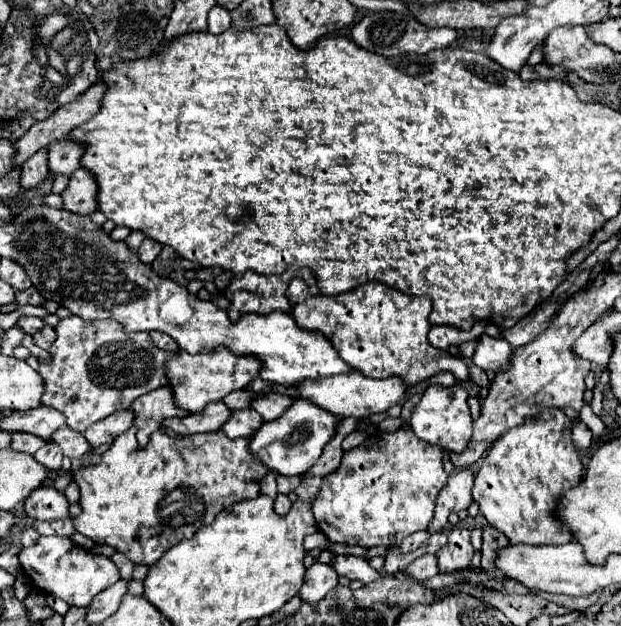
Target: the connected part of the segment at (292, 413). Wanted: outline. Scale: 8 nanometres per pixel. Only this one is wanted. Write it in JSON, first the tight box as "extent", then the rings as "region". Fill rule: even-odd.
{"extent":[249,399,337,477],"region":[[[295,399],[289,411],[285,411],[279,419],[263,423],[249,439],[249,451],[257,455],[257,459],[271,471],[295,477],[307,473],[315,461],[321,457],[323,447],[335,435],[337,417],[329,415],[329,411],[321,411],[321,407],[309,403],[307,399]]]}

